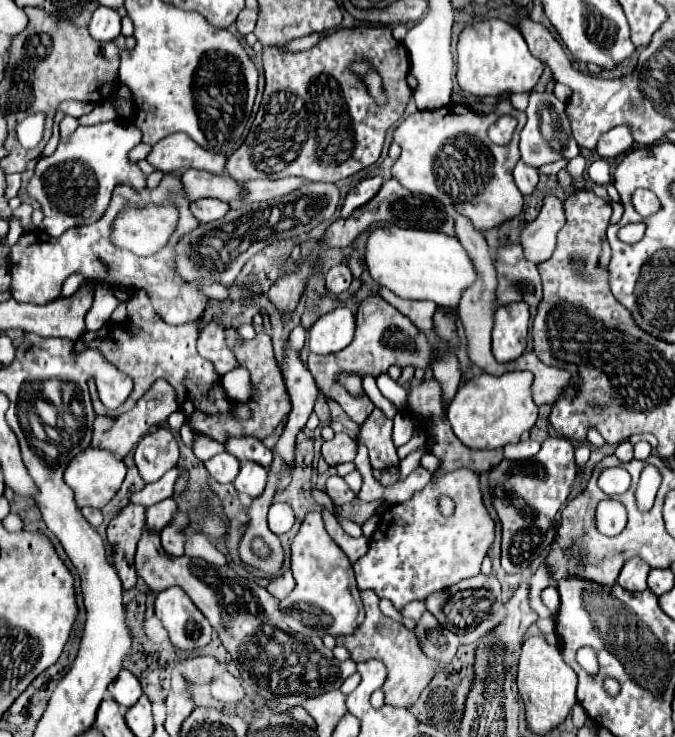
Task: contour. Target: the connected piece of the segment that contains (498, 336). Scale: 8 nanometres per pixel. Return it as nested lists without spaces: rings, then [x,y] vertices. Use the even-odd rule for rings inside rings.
[[[526,302],[498,306],[492,330],[492,352],[498,362],[512,362],[528,346],[530,312]]]

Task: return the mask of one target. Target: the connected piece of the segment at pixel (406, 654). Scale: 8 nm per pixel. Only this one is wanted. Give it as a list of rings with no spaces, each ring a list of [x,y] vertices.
[[[360,592],[360,594],[362,594],[362,600],[364,600],[366,618],[356,628],[354,634],[338,636],[336,644],[348,648],[354,662],[366,662],[366,660],[372,660],[372,658],[384,662],[384,666],[388,670],[388,676],[386,676],[386,682],[384,682],[386,704],[390,704],[390,706],[410,706],[420,696],[422,688],[428,686],[432,678],[436,676],[436,670],[440,668],[440,662],[424,656],[424,652],[420,650],[420,644],[418,644],[412,630],[404,628],[400,622],[394,622],[394,620],[386,618],[380,612],[380,608],[378,608],[380,598],[374,592]]]

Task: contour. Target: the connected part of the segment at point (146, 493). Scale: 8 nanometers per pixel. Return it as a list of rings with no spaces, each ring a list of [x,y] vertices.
[[[176,464],[170,472],[166,472],[158,482],[146,484],[140,492],[130,494],[129,503],[142,504],[142,506],[152,506],[154,502],[160,502],[164,498],[170,498],[174,492],[174,482],[176,476],[180,474],[180,464]]]

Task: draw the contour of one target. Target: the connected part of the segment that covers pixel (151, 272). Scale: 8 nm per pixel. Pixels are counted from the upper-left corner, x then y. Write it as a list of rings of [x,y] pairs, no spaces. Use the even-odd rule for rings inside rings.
[[[164,174],[162,182],[156,188],[148,188],[148,186],[132,188],[128,184],[116,186],[114,194],[112,194],[112,202],[110,202],[106,214],[98,222],[94,222],[90,226],[70,228],[68,232],[64,232],[58,238],[48,236],[44,230],[24,232],[20,236],[20,240],[10,250],[10,274],[14,280],[14,300],[32,302],[32,304],[52,302],[60,296],[62,282],[68,276],[82,274],[86,280],[104,282],[110,286],[122,286],[130,292],[144,290],[150,298],[152,306],[156,308],[156,312],[160,314],[160,318],[166,324],[176,326],[176,324],[184,324],[184,322],[194,322],[196,318],[200,318],[206,312],[206,306],[210,300],[202,292],[202,286],[212,284],[212,282],[180,280],[180,276],[176,276],[176,266],[174,266],[174,260],[176,260],[174,248],[176,248],[176,240],[180,236],[186,236],[188,232],[192,232],[192,228],[198,228],[198,226],[200,226],[200,222],[190,212],[190,200],[188,200],[188,196],[184,196],[184,184],[180,184],[180,176],[176,176],[176,174]],[[170,192],[176,192],[174,200],[178,202],[176,206],[180,210],[180,220],[178,220],[178,228],[172,236],[172,242],[166,248],[156,252],[152,258],[138,258],[132,252],[118,250],[110,244],[110,226],[112,226],[114,218],[118,216],[118,212],[124,208],[126,200],[140,206],[150,200],[160,202]]]

